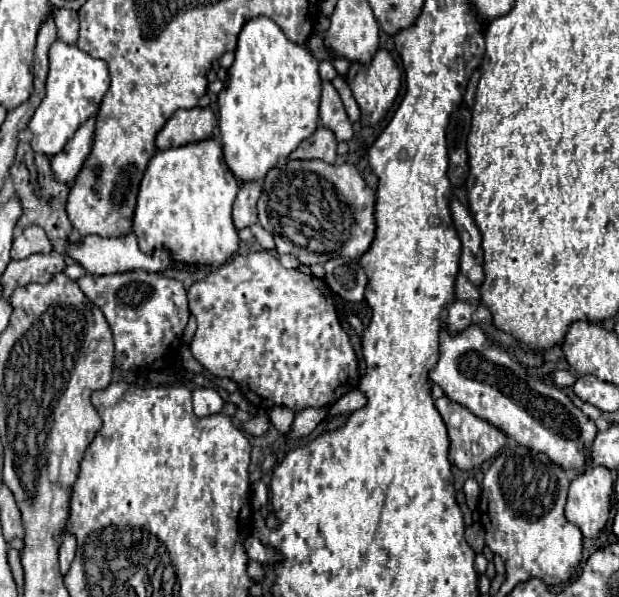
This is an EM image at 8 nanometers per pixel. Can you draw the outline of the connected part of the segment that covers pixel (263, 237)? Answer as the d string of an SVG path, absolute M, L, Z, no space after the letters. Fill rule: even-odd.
M255 223L255 225L253 225L253 227L249 227L249 229L251 229L253 237L261 243L261 247L263 247L263 249L267 249L267 251L273 251L273 249L275 249L275 243L273 243L271 233L267 233L259 223Z

